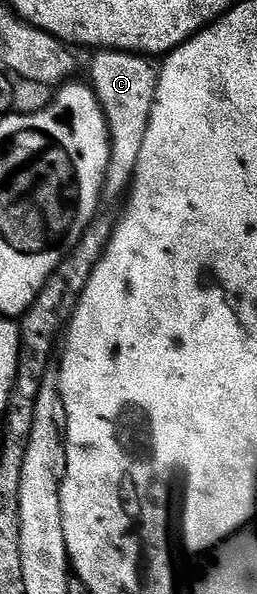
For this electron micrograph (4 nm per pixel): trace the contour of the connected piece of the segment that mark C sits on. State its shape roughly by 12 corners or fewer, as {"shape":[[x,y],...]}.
{"shape":[[100,48],[90,85],[110,140],[103,197],[138,168],[160,72],[151,57]]}

